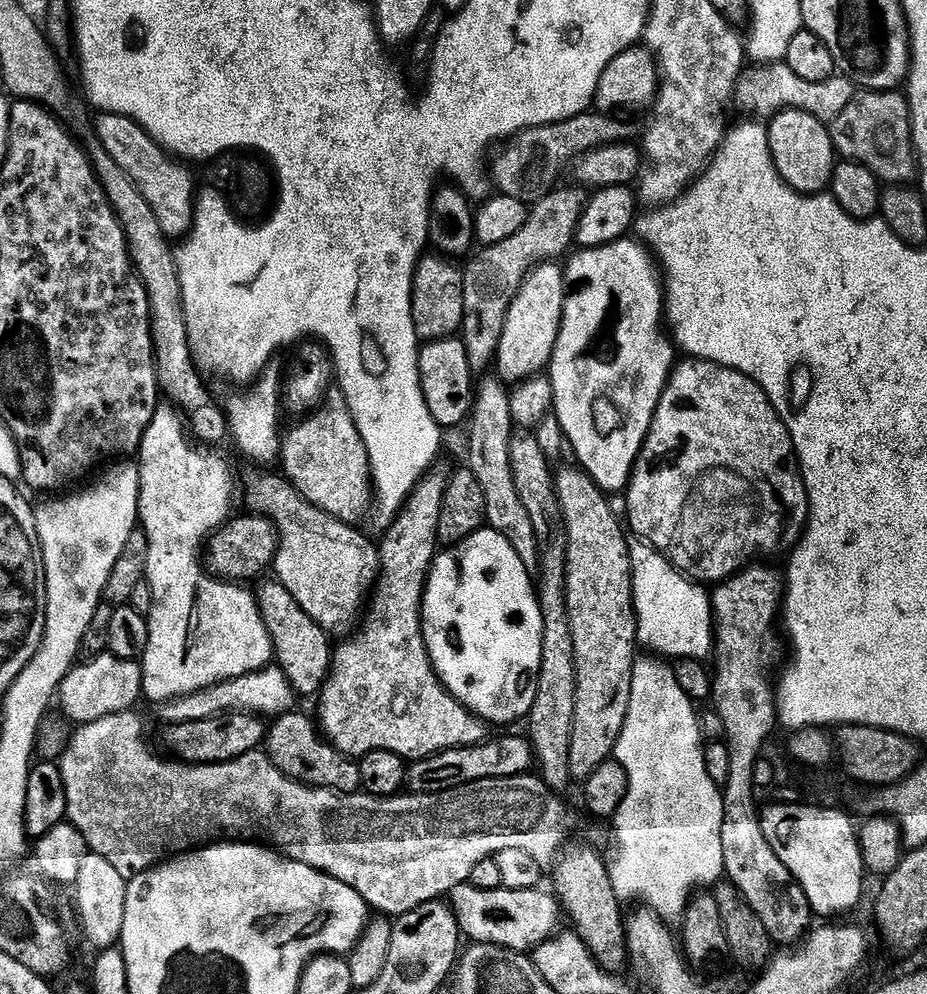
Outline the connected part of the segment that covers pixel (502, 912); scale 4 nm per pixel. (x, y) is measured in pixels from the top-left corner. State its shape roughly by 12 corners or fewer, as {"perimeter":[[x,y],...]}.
{"perimeter":[[540,888],[450,893],[469,941],[531,953],[555,937],[559,900]]}

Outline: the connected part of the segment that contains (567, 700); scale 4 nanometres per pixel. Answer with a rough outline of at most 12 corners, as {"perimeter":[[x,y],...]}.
{"perimeter":[[513,431],[510,471],[540,547],[542,666],[526,739],[547,788],[573,783],[574,642],[549,453]]}

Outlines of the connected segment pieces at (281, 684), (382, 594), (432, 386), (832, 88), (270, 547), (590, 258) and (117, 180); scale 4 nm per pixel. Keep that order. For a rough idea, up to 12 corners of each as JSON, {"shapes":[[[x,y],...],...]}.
{"shapes":[[[269,666],[159,705],[167,725],[220,713],[283,716],[294,693]],[[425,472],[378,544],[357,636],[318,693],[324,739],[411,762],[483,744],[441,684],[424,585],[450,475]],[[463,339],[421,347],[420,385],[441,429],[461,427],[474,399]],[[788,64],[745,67],[734,104],[752,118],[793,108],[831,125],[857,85],[798,78]],[[233,515],[206,541],[206,568],[229,582],[263,577],[280,535],[269,516]],[[632,238],[564,268],[550,365],[575,463],[623,493],[677,363]],[[95,138],[84,151],[148,295],[156,377],[197,441],[229,435],[188,341],[176,253]]]}

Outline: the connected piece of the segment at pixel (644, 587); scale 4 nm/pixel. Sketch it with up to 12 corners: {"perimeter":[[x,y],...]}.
{"perimeter":[[647,542],[632,549],[636,639],[707,661],[712,597]]}

